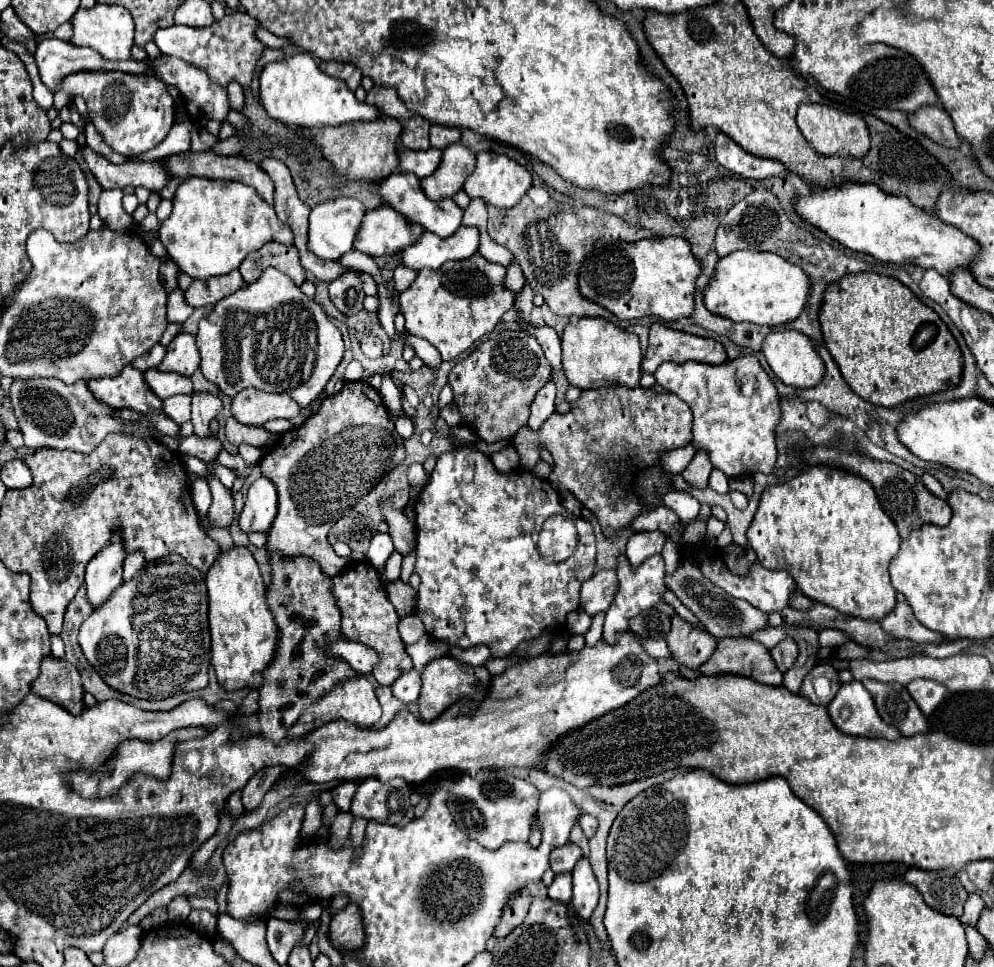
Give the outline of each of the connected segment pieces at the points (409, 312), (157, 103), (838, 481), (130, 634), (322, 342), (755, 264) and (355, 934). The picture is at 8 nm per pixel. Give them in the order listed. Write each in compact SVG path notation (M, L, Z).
M481 253L463 261L445 263L437 271L421 269L411 287L399 295L407 331L437 347L443 361L459 357L477 339L491 333L501 321L501 315L513 307L515 297L501 285L503 277L505 267L489 263Z
M117 71L73 73L65 77L61 89L55 93L53 107L61 111L65 107L65 101L71 101L71 97L75 95L81 95L87 101L91 119L103 135L105 143L121 155L139 155L157 147L173 127L173 97L169 95L167 85L155 77L129 75Z
M815 465L783 485L765 487L755 519L747 529L747 539L763 567L787 571L797 589L813 601L829 605L849 617L875 621L895 609L897 591L889 579L889 563L899 551L901 537L891 517L881 509L873 487L861 477Z
M177 555L147 563L131 581L123 581L113 597L95 609L79 627L79 645L87 661L97 669L101 679L137 699L167 699L177 693L207 687L207 669L211 663L211 639L207 623L207 587L199 569Z
M273 267L265 269L257 281L247 283L233 295L221 299L221 303L217 303L213 311L199 321L195 339L201 351L201 371L205 379L215 383L227 397L235 397L247 387L255 387L269 393L287 393L301 407L307 407L325 389L343 359L341 331L331 323L323 307L305 297L287 275Z
M733 251L715 265L715 275L703 291L705 307L735 323L783 325L797 319L809 297L809 277L793 263L775 253Z
M347 905L343 911L333 915L329 933L335 945L343 945L345 949L361 949L361 945L365 945L365 933L357 905Z

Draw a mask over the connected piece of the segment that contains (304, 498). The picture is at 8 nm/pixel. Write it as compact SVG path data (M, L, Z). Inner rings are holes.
M355 381L355 383L345 383L343 391L331 399L325 399L323 407L319 409L317 415L309 417L301 427L281 433L279 441L275 443L273 449L269 449L259 467L263 471L263 475L267 479L271 479L277 487L279 493L279 511L277 517L267 533L267 553L281 553L281 557L311 557L313 561L317 561L321 565L321 571L329 577L335 577L337 573L343 571L343 567L349 563L349 559L345 557L337 557L333 547L327 543L327 531L331 529L331 525L343 517L347 513L347 509L351 505L355 505L357 499L361 499L365 495L367 489L371 489L379 479L383 479L385 473L389 473L393 467L397 467L405 457L405 447L403 447L403 439L401 435L397 435L393 423L389 423L389 415L387 409L383 405L381 395L367 383L363 381ZM359 451L363 453L363 463L367 463L363 469L365 475L363 477L337 477L333 475L333 471L337 471L337 467L341 467L341 473L349 473L345 471L345 467L357 467L359 461Z

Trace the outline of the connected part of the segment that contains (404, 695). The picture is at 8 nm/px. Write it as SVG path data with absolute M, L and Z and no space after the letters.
M409 669L403 673L403 677L397 677L397 681L391 685L393 695L401 699L403 703L415 703L419 699L421 691L421 675L415 669Z

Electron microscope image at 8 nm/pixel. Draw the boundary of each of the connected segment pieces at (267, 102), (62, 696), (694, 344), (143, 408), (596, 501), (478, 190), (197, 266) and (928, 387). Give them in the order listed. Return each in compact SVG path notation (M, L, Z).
M297 53L281 61L267 63L259 77L259 97L263 107L273 119L279 119L285 125L321 129L329 125L343 125L351 121L369 121L379 117L379 111L373 105L359 103L353 91L341 79L329 77L323 73L309 53Z
M45 657L41 663L41 675L33 681L31 691L43 699L61 705L71 715L81 715L85 709L85 691L81 685L79 671L75 669L75 665L63 659Z
M653 323L649 329L649 349L641 363L641 369L645 373L653 373L653 369L657 369L663 361L673 361L673 363L697 361L697 363L721 365L727 361L727 353L723 345L715 339L673 331L661 323Z
M131 365L121 369L117 377L99 377L87 381L87 385L93 397L113 409L129 407L139 413L163 413L163 401L149 391L143 373Z
M607 387L581 391L581 397L571 403L567 413L553 413L539 431L531 431L529 427L521 427L513 439L513 447L519 453L521 465L531 471L539 461L541 449L547 449L555 459L555 469L551 473L551 485L559 491L571 491L583 507L595 513L603 535L607 539L617 537L619 531L631 527L633 519L641 515L647 507L659 507L661 497L671 489L673 475L663 471L661 457L665 451L673 451L689 445L693 439L691 433L693 413L685 401L671 393L661 393L645 387Z
M481 151L481 153L477 153L475 171L467 177L467 181L463 185L463 191L471 199L477 197L477 199L483 199L485 203L495 205L495 207L513 207L527 193L531 183L533 183L531 173L523 165L519 165L517 161L513 161L505 155L493 153L493 151Z
M189 177L179 185L173 197L173 213L161 223L159 239L177 267L201 281L237 269L251 251L269 241L293 245L291 229L279 221L273 205L263 201L253 187L203 177Z
M873 271L841 277L841 281L835 281L835 285L825 289L825 297L819 309L825 347L829 349L849 387L865 401L895 407L907 399L945 391L959 383L963 357L953 335L941 317L931 307L921 303L921 299L917 299L899 279Z

